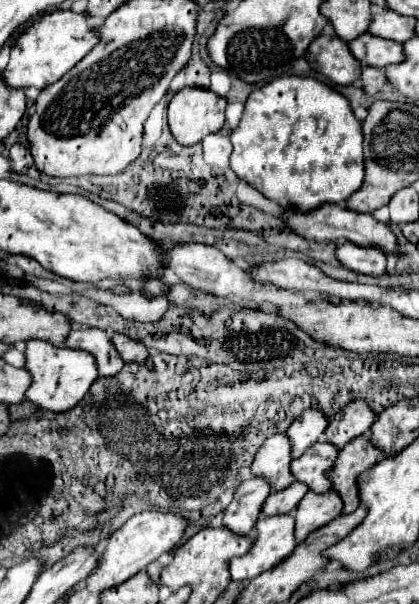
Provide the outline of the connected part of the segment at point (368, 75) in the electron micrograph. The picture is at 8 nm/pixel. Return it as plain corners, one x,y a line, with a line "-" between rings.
363,66
361,82
363,82
363,90
365,90
369,96
375,96
375,94
381,92
383,86
387,84
387,82
385,82
385,72
383,72
381,68
371,68
371,66

